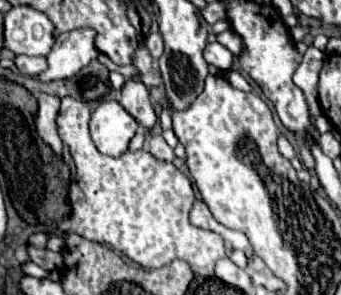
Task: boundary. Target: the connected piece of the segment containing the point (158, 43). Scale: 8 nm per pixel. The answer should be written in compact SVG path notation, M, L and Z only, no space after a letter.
M157 32L149 34L147 40L145 40L145 44L147 44L151 56L153 56L155 60L159 60L159 56L163 54L163 38L161 38L161 34L157 34Z

